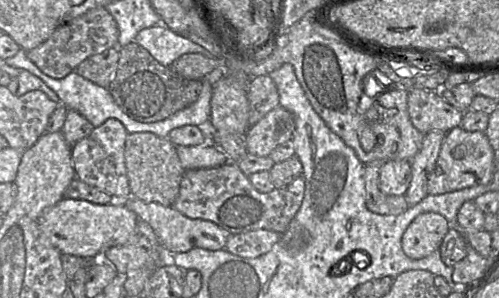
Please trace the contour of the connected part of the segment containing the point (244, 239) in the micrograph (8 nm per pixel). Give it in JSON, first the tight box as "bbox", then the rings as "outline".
{"bbox":[224,229,281,258],"outline":[[[259,229],[231,234],[224,248],[243,258],[255,258],[267,253],[280,240],[281,234],[278,232]]]}

